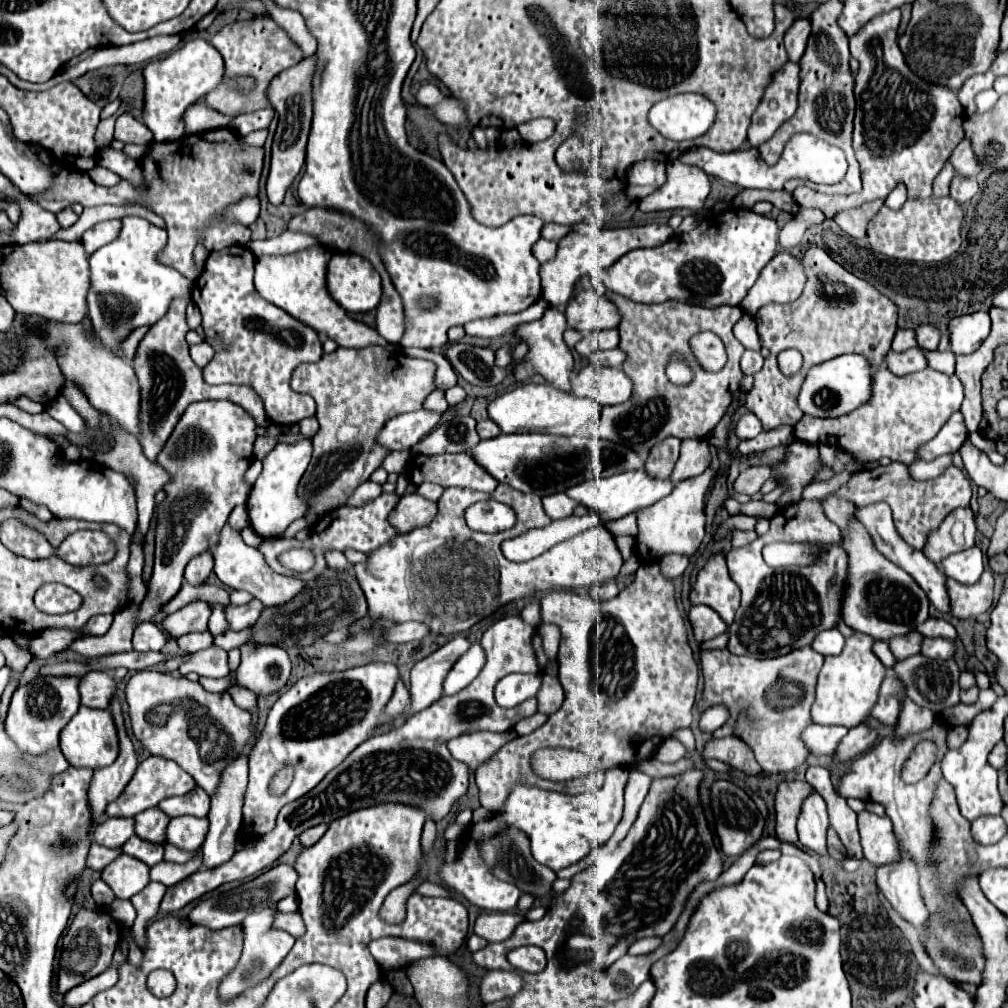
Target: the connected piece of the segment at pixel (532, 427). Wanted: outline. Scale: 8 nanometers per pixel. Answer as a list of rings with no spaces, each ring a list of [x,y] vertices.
[[[524,384],[492,400],[488,404],[488,416],[506,434],[546,432],[546,434],[558,434],[558,436],[572,436],[600,416],[600,406],[594,400],[564,394],[548,384]]]

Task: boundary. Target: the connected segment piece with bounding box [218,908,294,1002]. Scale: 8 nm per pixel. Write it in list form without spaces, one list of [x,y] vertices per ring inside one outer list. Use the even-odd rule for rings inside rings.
[[[264,908],[260,912],[252,912],[244,922],[242,922],[242,930],[244,930],[244,950],[242,956],[236,964],[236,968],[220,982],[220,992],[218,996],[222,1000],[234,1000],[240,994],[244,994],[248,988],[258,986],[262,980],[268,978],[268,974],[272,974],[282,960],[288,956],[290,948],[294,946],[294,936],[284,932],[284,930],[276,930],[272,928],[272,910]]]

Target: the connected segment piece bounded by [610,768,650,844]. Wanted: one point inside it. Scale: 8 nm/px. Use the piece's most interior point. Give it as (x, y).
(636, 788)

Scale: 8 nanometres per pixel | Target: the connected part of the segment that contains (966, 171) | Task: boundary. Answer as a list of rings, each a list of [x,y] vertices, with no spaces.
[[[964,138],[964,140],[956,146],[956,150],[954,150],[952,156],[950,156],[950,162],[954,164],[956,172],[958,172],[958,174],[964,174],[964,176],[972,176],[972,178],[974,178],[974,176],[982,170],[982,166],[980,166],[982,162],[980,162],[980,158],[976,156],[970,138]]]

